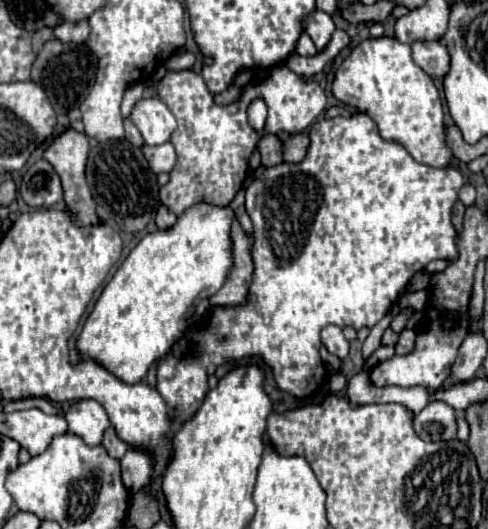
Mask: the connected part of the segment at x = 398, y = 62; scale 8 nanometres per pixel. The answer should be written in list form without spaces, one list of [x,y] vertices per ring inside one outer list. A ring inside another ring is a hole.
[[[386,36],[360,42],[336,70],[332,94],[336,100],[368,114],[376,122],[382,138],[400,142],[416,162],[436,168],[450,164],[452,154],[444,142],[444,112],[438,88],[414,64],[408,44]]]

